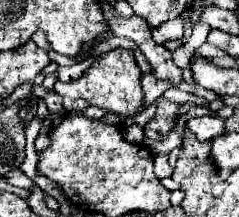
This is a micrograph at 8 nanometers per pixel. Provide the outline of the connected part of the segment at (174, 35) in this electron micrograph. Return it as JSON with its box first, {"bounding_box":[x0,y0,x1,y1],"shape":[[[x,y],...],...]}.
{"bounding_box":[152,18,184,45],"shape":[[[178,18],[169,20],[161,26],[152,29],[152,37],[157,44],[163,45],[167,41],[179,40],[184,35],[184,22]]]}

